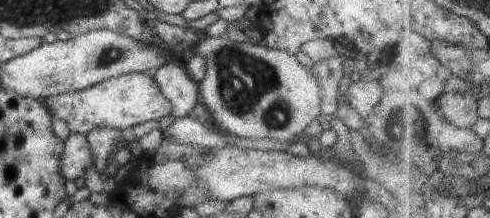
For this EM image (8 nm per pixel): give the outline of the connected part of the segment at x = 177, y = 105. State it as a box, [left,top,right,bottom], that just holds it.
[151,61,200,118]

